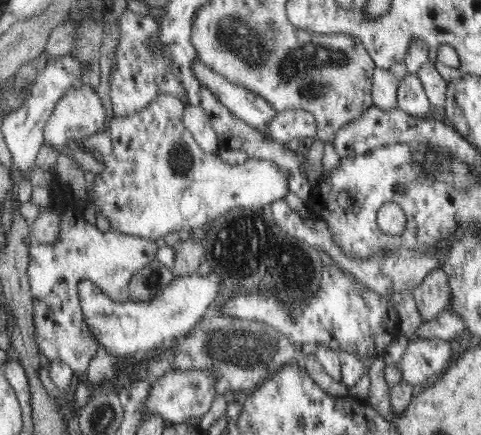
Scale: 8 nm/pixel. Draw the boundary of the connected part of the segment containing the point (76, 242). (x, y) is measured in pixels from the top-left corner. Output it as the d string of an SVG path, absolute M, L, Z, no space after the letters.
M68 189L59 193L54 204L55 213L61 217L60 236L51 245L33 241L29 252L28 278L34 309L34 336L45 358L62 360L72 368L75 376L81 376L88 372L89 362L97 356L101 343L84 322L78 296L79 282L93 282L114 302L130 301L131 278L156 259L159 243L112 231L100 232L96 225L90 225L83 218L82 206Z

